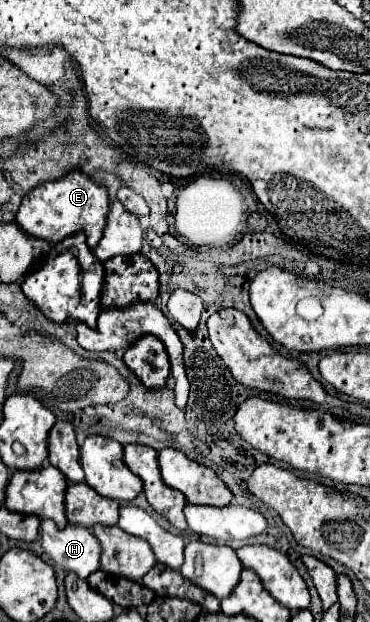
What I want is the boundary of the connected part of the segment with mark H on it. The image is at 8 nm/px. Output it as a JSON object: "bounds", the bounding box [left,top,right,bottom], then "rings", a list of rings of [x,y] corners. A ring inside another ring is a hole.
{"bounds":[40,519,100,579],"rings":[[[48,519],[42,521],[40,525],[40,541],[44,551],[50,555],[50,559],[62,567],[64,571],[76,573],[80,579],[86,579],[94,571],[100,569],[100,541],[96,541],[96,535],[90,529],[78,527],[78,525],[66,525],[64,529],[56,529],[56,525]]]}

